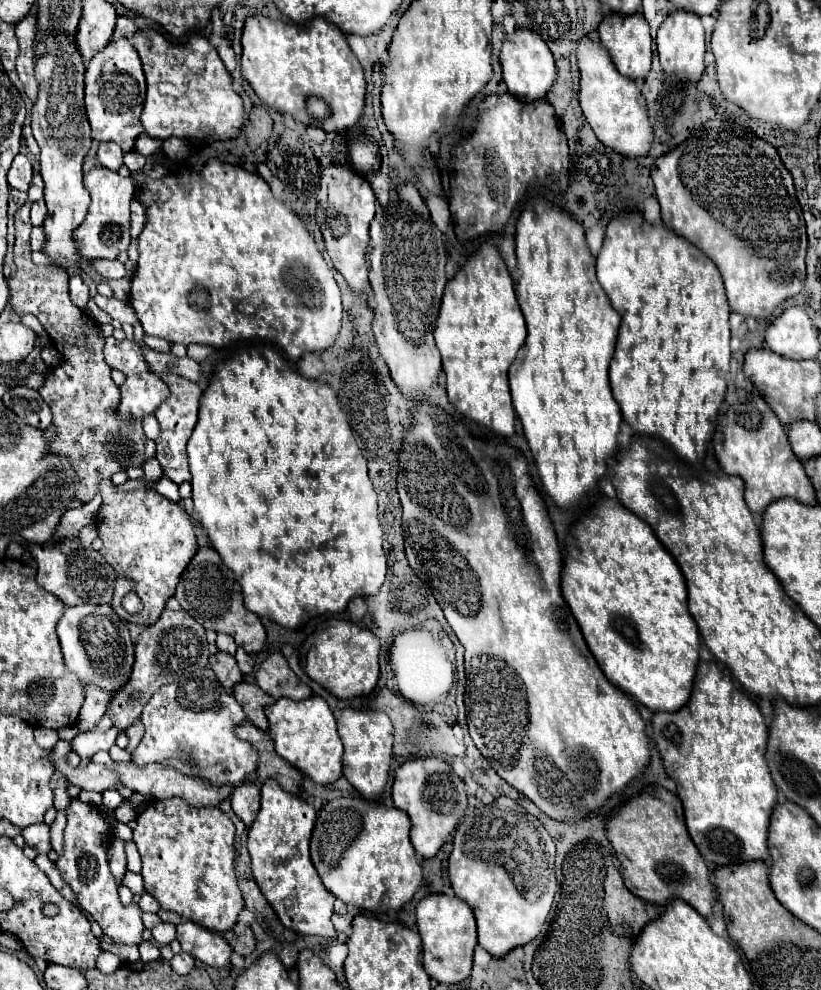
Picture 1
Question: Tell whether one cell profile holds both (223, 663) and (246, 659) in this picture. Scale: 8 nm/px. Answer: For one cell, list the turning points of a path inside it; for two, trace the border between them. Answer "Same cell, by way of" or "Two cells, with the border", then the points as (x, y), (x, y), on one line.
Two cells, with the border (235, 655), (236, 662), (238, 663), (239, 669), (243, 672), (243, 675)

